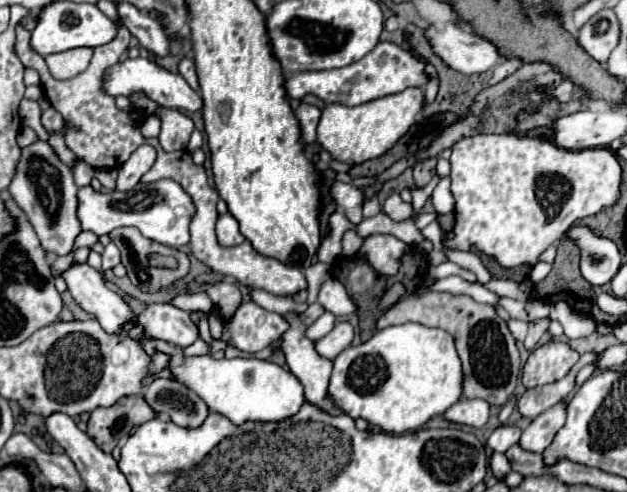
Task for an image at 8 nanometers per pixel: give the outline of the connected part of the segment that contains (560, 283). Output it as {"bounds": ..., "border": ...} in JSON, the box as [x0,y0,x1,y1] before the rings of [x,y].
{"bounds":[530,238,606,314],"border":[[[564,238],[558,246],[558,256],[552,266],[552,272],[534,284],[530,300],[546,300],[558,302],[564,300],[572,306],[572,310],[582,314],[592,314],[592,306],[596,296],[604,292],[606,286],[592,286],[580,274],[580,248],[572,244],[572,240]]]}

